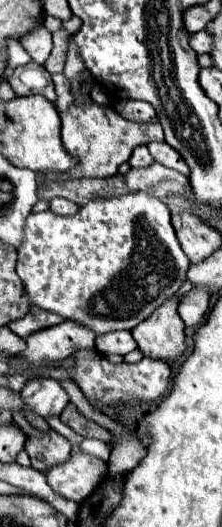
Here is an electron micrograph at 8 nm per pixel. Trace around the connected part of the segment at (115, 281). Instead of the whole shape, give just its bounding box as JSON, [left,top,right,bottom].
[16,193,190,333]

